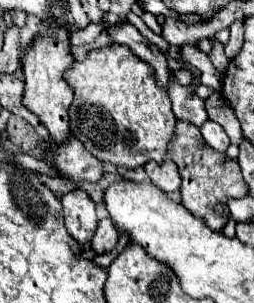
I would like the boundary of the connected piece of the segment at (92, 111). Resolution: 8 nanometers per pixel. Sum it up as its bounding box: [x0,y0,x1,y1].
[65,44,175,170]

